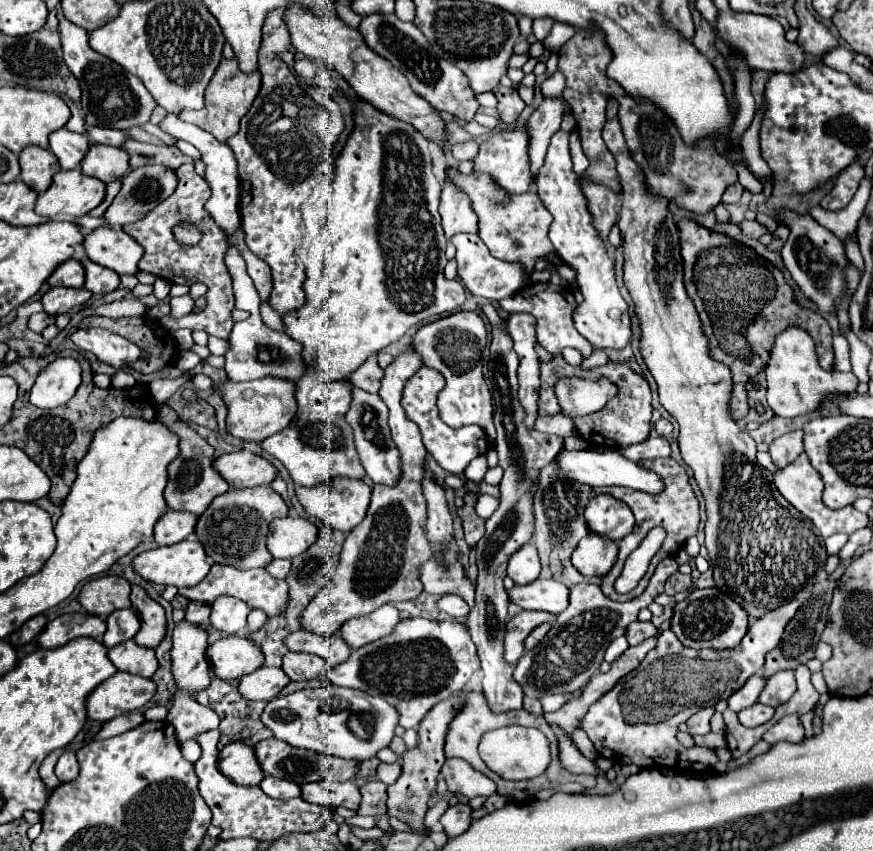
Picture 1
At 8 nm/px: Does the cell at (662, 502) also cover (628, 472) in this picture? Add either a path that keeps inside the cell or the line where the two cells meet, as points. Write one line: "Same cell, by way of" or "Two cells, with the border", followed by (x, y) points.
Two cells, with the border (592, 488), (621, 486), (650, 494), (662, 492), (662, 477), (659, 477), (658, 473), (640, 466), (638, 462)

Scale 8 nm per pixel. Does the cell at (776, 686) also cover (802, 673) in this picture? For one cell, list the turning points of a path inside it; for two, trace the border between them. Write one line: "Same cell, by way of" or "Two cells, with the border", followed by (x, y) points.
Two cells, with the border (775, 708), (779, 707), (779, 705), (782, 705), (783, 703), (786, 703), (796, 693), (797, 686), (794, 670)

